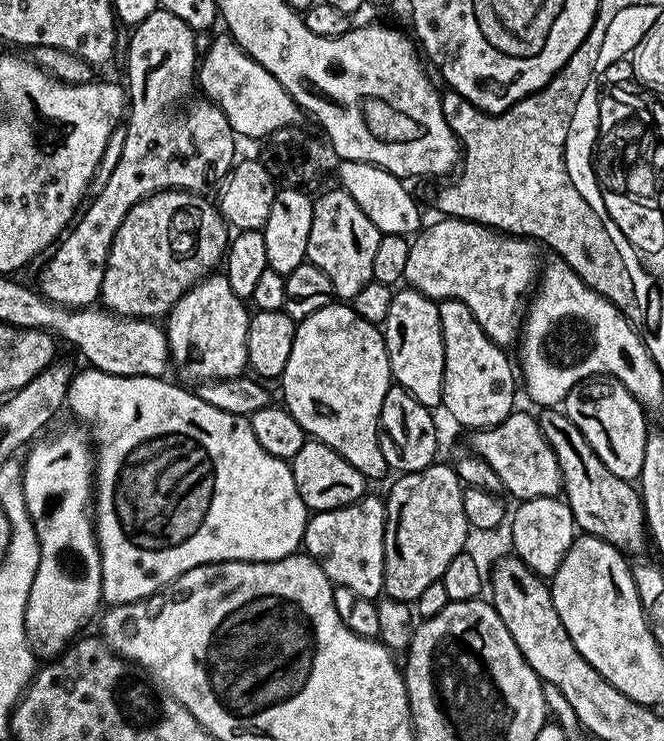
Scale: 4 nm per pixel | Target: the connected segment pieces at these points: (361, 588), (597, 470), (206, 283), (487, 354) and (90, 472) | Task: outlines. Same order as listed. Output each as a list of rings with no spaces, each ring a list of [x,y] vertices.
[[[366,494],[350,506],[338,510],[312,512],[304,531],[303,551],[315,560],[338,588],[349,588],[362,598],[376,600],[384,591],[385,501]]]
[[[544,410],[539,413],[540,429],[554,454],[558,458],[560,473],[564,479],[563,499],[570,506],[577,529],[589,536],[597,536],[610,546],[625,554],[631,554],[643,540],[646,540],[644,502],[640,493],[629,481],[618,478],[594,454],[590,442],[582,438],[582,430],[574,426],[560,410]]]
[[[209,274],[179,296],[166,317],[168,350],[175,371],[177,368],[195,382],[241,375],[248,368],[246,330],[250,312],[244,308],[247,308],[245,301],[239,300],[234,290],[230,290],[230,282],[223,274]]]
[[[442,300],[439,306],[446,377],[443,411],[448,411],[467,430],[498,426],[517,407],[518,376],[513,361],[511,364],[504,353],[507,351],[478,326],[478,318],[474,318],[470,306],[457,300]]]
[[[75,427],[64,428],[45,440],[37,439],[27,449],[28,457],[22,460],[24,501],[26,510],[30,512],[30,522],[34,522],[40,547],[38,574],[34,574],[30,598],[26,598],[24,629],[32,655],[40,662],[55,660],[64,653],[69,644],[85,631],[83,628],[91,622],[92,615],[101,611],[102,605],[100,547],[96,544],[94,512],[90,507],[94,500],[94,448],[89,433],[83,427]]]

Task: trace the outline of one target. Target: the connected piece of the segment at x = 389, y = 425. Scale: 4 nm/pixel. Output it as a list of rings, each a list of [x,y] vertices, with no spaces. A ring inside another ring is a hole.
[[[393,382],[386,390],[386,398],[382,398],[382,414],[380,415],[380,445],[382,458],[386,458],[389,469],[393,473],[417,472],[430,466],[437,459],[436,447],[440,444],[440,436],[436,433],[436,420],[433,413],[418,398],[406,391],[400,384]]]

